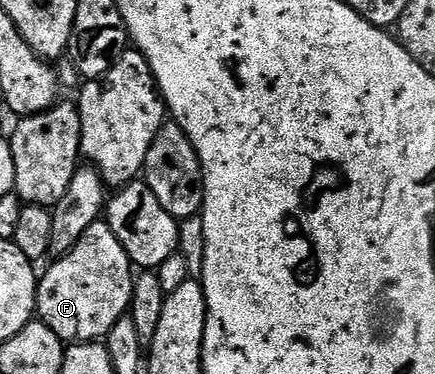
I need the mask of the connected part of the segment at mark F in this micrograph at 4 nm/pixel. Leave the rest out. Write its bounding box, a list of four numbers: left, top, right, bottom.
[36,221,135,344]

